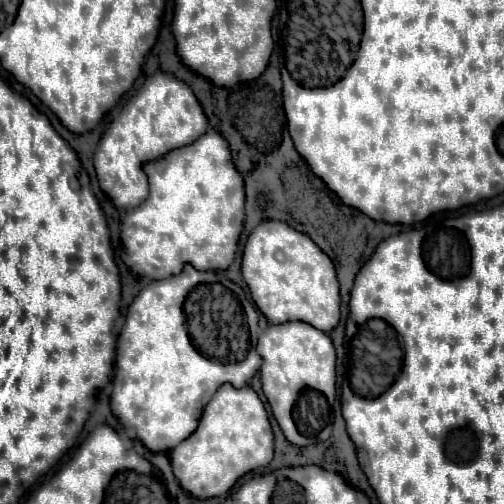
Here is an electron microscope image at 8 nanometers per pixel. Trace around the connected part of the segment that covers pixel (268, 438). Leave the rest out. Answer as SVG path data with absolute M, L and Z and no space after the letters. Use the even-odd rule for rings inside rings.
M223 384L209 400L197 432L169 452L181 488L199 500L225 496L243 474L267 466L271 458L273 432L263 402L249 386L237 390L231 384Z

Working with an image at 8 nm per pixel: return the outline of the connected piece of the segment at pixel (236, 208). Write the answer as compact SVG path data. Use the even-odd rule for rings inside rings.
M207 132L197 142L149 162L145 172L149 176L149 198L137 208L131 208L121 222L119 238L127 252L125 266L135 276L149 280L163 280L179 274L183 264L191 264L195 270L225 270L235 258L245 218L243 180L231 162L225 138L217 132Z

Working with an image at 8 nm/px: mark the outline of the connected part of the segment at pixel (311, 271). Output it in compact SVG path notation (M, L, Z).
M265 220L247 238L241 260L241 276L251 290L251 298L271 324L301 320L331 332L339 322L339 284L331 260L311 242L283 222Z

